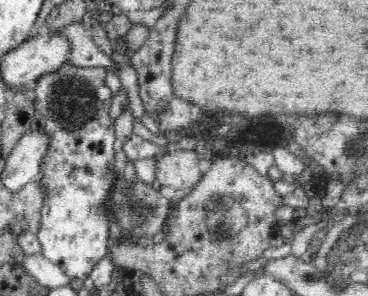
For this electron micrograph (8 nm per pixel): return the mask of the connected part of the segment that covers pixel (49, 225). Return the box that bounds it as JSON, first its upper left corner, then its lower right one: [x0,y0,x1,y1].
[31,61,120,279]

